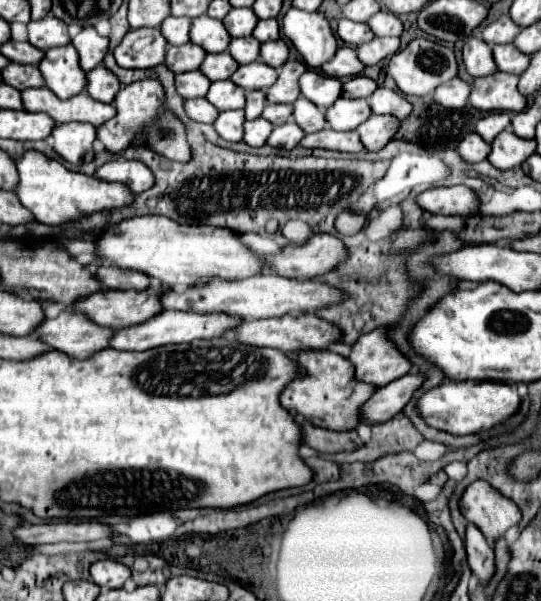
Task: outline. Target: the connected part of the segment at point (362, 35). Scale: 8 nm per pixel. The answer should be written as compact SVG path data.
M345 18L339 20L337 34L349 46L361 46L361 42L369 42L369 38L373 38L373 32L369 30L367 24L351 22L351 20L345 20Z

